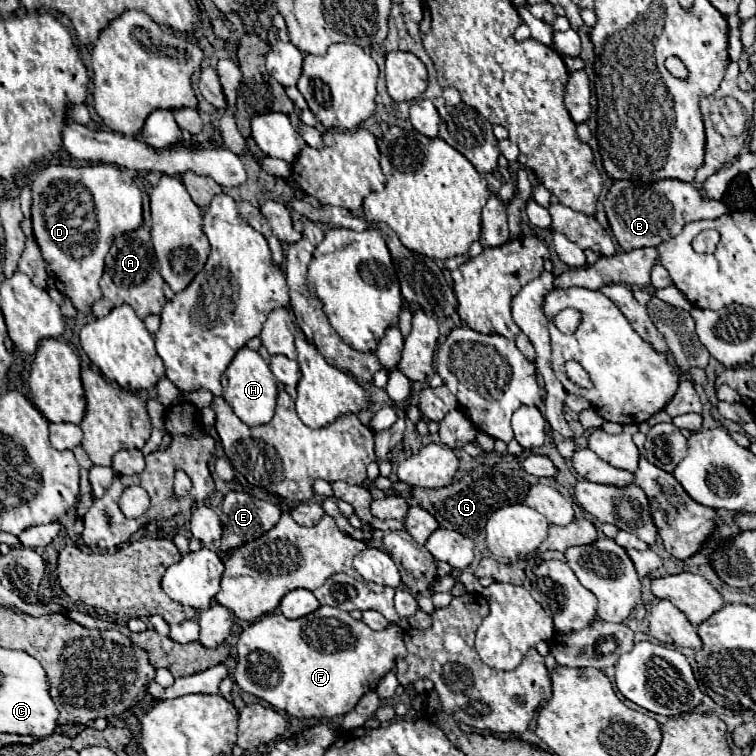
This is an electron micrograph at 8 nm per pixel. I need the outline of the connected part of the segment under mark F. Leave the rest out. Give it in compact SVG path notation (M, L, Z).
M319 607L317 611L293 621L281 613L271 613L245 627L239 635L233 679L241 691L267 701L277 711L285 711L291 717L329 719L353 711L361 695L373 691L379 679L389 673L395 667L395 661L403 659L403 655L407 655L407 649L403 643L403 629L399 625L373 631L339 607Z

